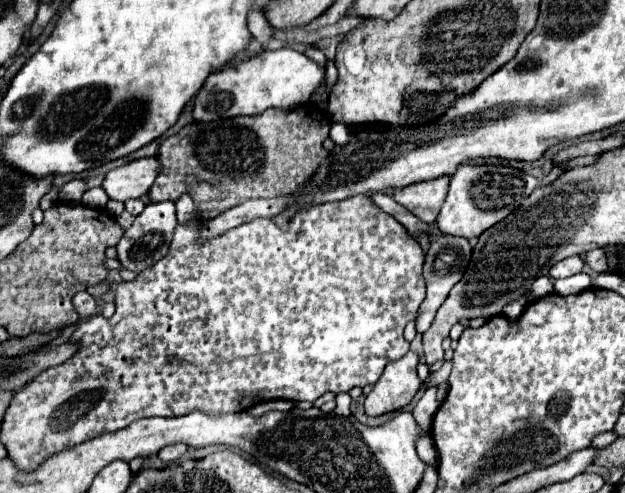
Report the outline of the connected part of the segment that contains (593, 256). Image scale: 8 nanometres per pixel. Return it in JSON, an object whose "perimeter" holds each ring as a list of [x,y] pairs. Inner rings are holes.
{"perimeter":[[[590,250],[584,258],[584,262],[594,270],[594,272],[606,272],[606,254],[604,250]]]}

